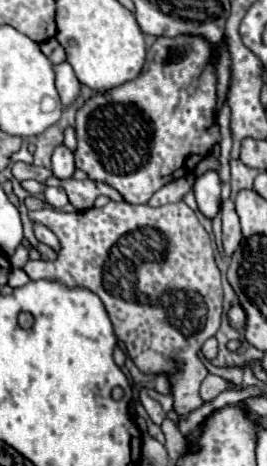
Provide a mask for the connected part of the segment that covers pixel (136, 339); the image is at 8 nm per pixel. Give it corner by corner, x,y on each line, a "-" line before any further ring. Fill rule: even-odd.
111,200
103,208
89,208
81,212
59,212
55,208
43,208
29,212
29,218
51,228
59,238
61,248
55,262
27,262
23,266
27,276
31,280
51,278
65,282
67,286
87,286
91,292
99,294
115,326
115,336
125,344
135,366
141,372
165,372
171,376
171,392
175,398
177,414
185,414
201,406
203,400
199,396
199,384
207,376
207,368
197,354
203,342
215,336
219,330
223,314
223,288
221,274
215,264
211,236
199,224
195,212
185,202
151,208
-
125,278
135,278
135,296
131,300
123,300

